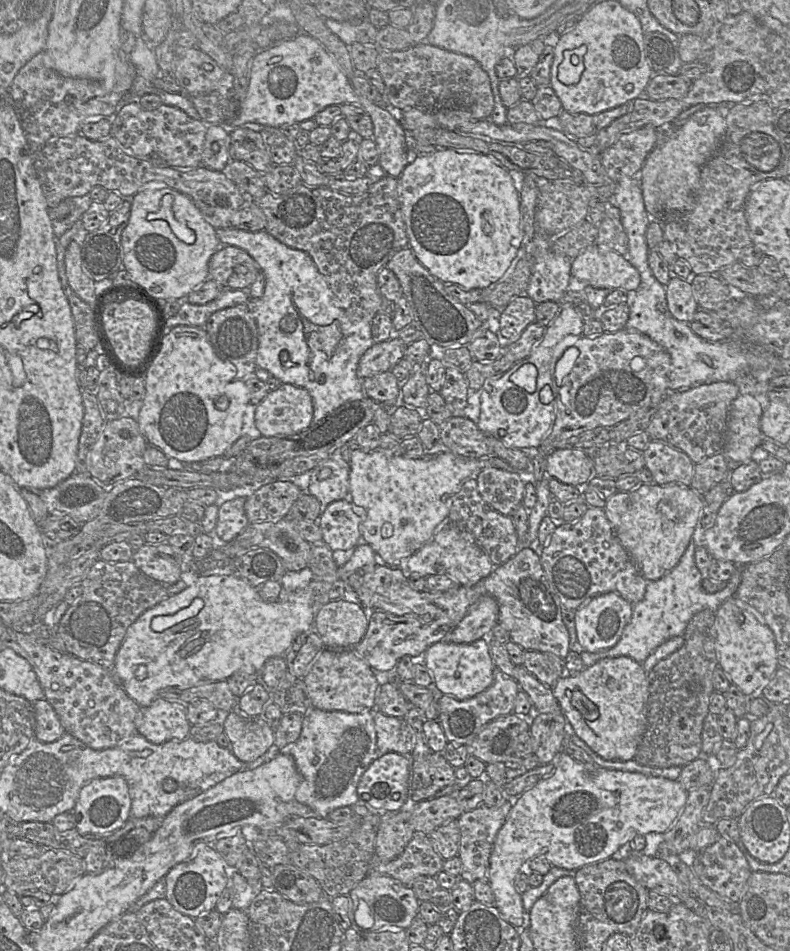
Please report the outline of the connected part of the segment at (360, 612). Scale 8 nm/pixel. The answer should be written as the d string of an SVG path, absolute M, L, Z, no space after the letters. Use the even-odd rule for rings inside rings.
M347 595L338 600L327 601L316 611L313 629L326 648L353 649L364 637L369 622L369 612L359 599L351 600Z

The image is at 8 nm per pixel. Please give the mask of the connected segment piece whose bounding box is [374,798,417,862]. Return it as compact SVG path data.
M408 798L398 811L381 816L374 850L377 860L389 862L404 851L414 834L410 817L416 804Z

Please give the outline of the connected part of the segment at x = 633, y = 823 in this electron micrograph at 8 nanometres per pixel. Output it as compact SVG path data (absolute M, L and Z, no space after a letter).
M563 750L552 763L555 771L550 776L513 800L490 856L488 882L495 896L494 905L502 918L518 930L524 921L524 906L515 879L529 860L541 855L552 866L569 871L606 860L637 834L668 831L688 798L678 780L580 762Z

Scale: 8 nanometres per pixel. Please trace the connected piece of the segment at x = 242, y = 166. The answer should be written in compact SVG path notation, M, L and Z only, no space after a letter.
M230 160L223 172L249 200L257 200L267 192L264 173L244 161Z

